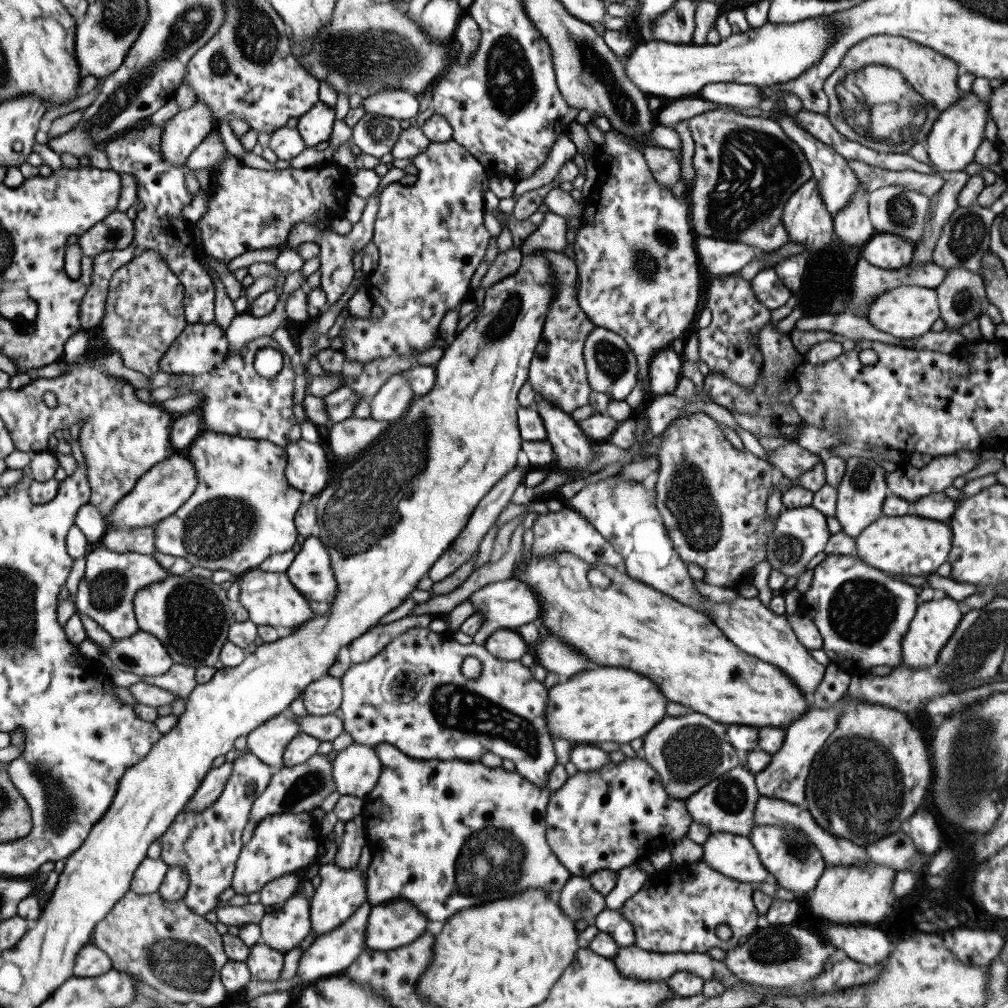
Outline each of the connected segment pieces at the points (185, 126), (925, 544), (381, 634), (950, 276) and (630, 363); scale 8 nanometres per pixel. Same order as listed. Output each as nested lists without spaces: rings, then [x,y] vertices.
[[[199,101],[187,109],[181,109],[161,126],[161,157],[173,165],[185,166],[187,156],[215,127],[209,107]]]
[[[914,515],[904,516],[882,516],[874,523],[869,524],[863,531],[859,533],[854,539],[854,557],[856,557],[862,564],[877,568],[886,574],[893,574],[900,576],[919,576],[925,575],[923,570],[919,569],[919,562],[923,560],[923,564],[927,566],[931,562],[931,568],[934,572],[936,568],[941,565],[943,560],[946,560],[951,547],[952,532],[947,526],[947,522],[928,520]]]
[[[433,615],[405,616],[385,625],[371,627],[347,645],[351,664],[367,662],[399,633],[407,628],[426,628],[432,619]]]
[[[963,267],[948,268],[935,292],[944,328],[953,331],[959,330],[959,325],[977,318],[981,302],[986,297],[980,276]]]
[[[594,326],[582,346],[586,379],[591,390],[603,392],[610,400],[624,400],[633,390],[638,378],[638,368],[633,351],[616,332]]]

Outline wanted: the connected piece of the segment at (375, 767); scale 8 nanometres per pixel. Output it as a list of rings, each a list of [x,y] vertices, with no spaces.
[[[351,743],[337,751],[330,762],[333,768],[335,791],[340,795],[362,798],[377,783],[381,771],[377,754],[371,746]]]

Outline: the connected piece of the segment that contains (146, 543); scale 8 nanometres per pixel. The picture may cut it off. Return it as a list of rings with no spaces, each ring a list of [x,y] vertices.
[[[153,527],[108,529],[100,539],[99,544],[108,552],[116,554],[135,552],[136,554],[152,555],[155,552],[153,535]]]

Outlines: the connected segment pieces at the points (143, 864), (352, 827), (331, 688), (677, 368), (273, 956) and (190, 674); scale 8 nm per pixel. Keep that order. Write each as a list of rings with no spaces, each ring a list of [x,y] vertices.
[[[143,858],[131,877],[129,891],[138,895],[148,895],[158,891],[168,866],[159,859]]]
[[[355,815],[351,820],[343,823],[341,842],[337,844],[333,864],[343,870],[355,868],[361,847],[365,843],[365,830],[360,815]]]
[[[325,674],[309,683],[300,693],[305,712],[319,716],[332,714],[339,708],[342,699],[340,680]]]
[[[663,347],[649,361],[649,390],[653,396],[671,394],[680,379],[682,360],[671,349]]]
[[[263,942],[255,943],[244,961],[251,977],[261,982],[273,982],[278,979],[282,970],[285,954]]]
[[[175,663],[171,665],[169,671],[163,672],[163,675],[144,676],[141,677],[141,682],[167,690],[177,695],[177,698],[183,699],[197,685],[194,679],[194,668]]]

